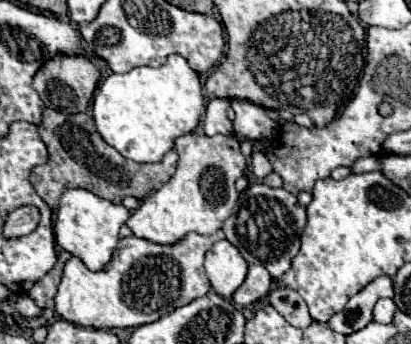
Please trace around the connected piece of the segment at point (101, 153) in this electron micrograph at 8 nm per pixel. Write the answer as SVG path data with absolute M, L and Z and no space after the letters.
M45 109L43 123L39 127L39 135L49 151L49 159L47 159L47 163L33 167L31 183L37 191L37 195L53 211L57 211L61 195L67 189L77 189L77 187L93 191L95 195L99 195L111 203L121 203L121 199L125 195L143 199L151 191L157 191L159 187L163 187L171 179L171 175L175 173L175 167L177 167L175 151L169 151L157 163L137 163L137 161L125 159L119 151L115 151L101 139L101 135L95 129L93 117L87 113L65 115L59 111Z

